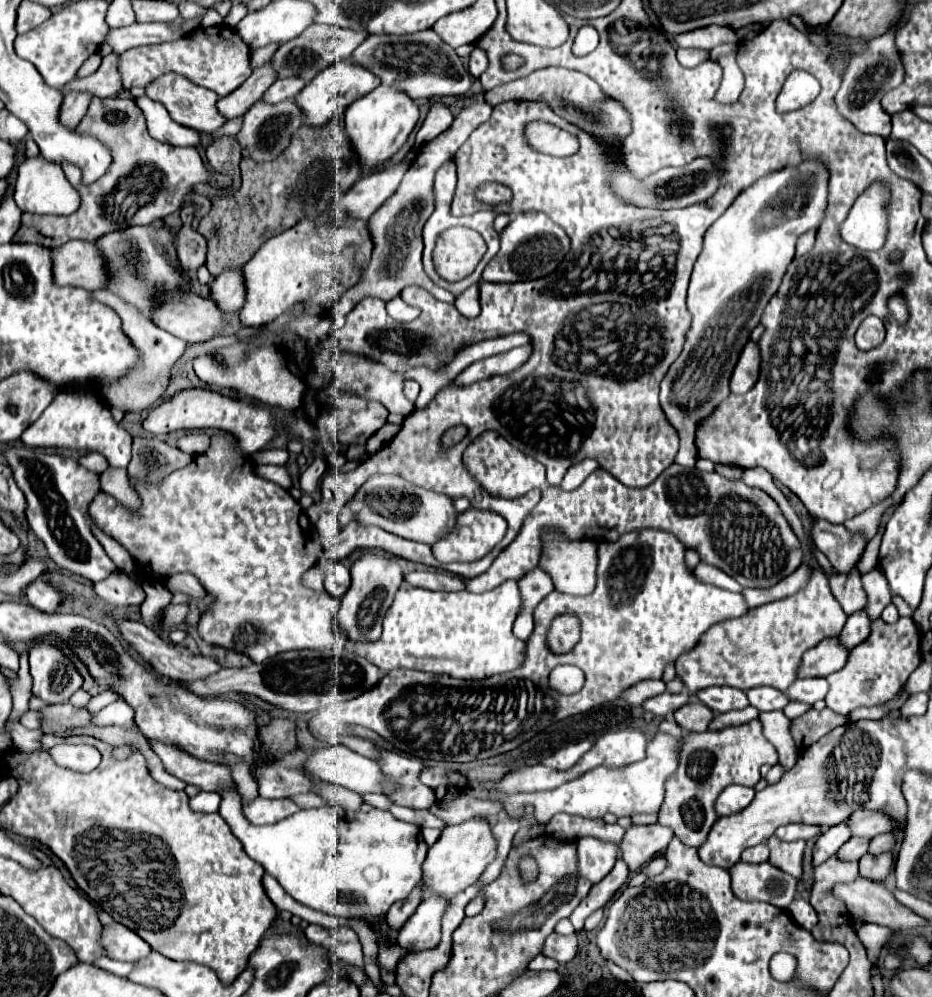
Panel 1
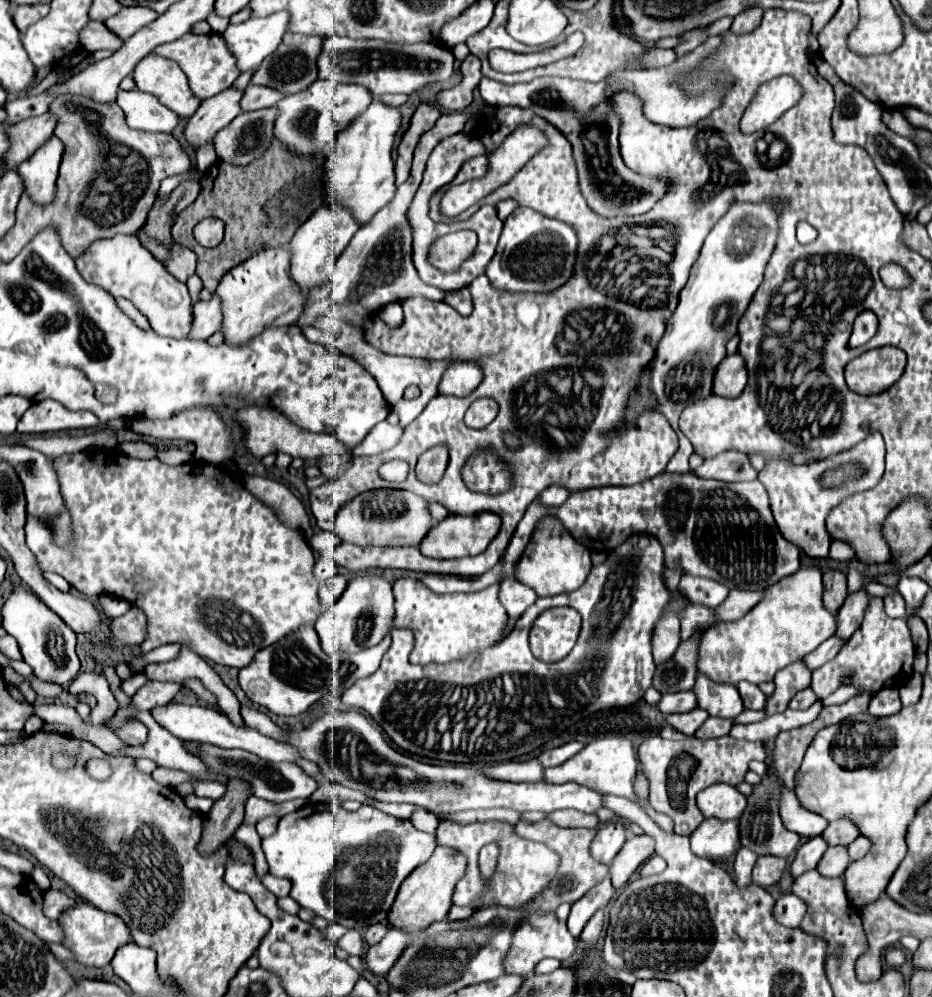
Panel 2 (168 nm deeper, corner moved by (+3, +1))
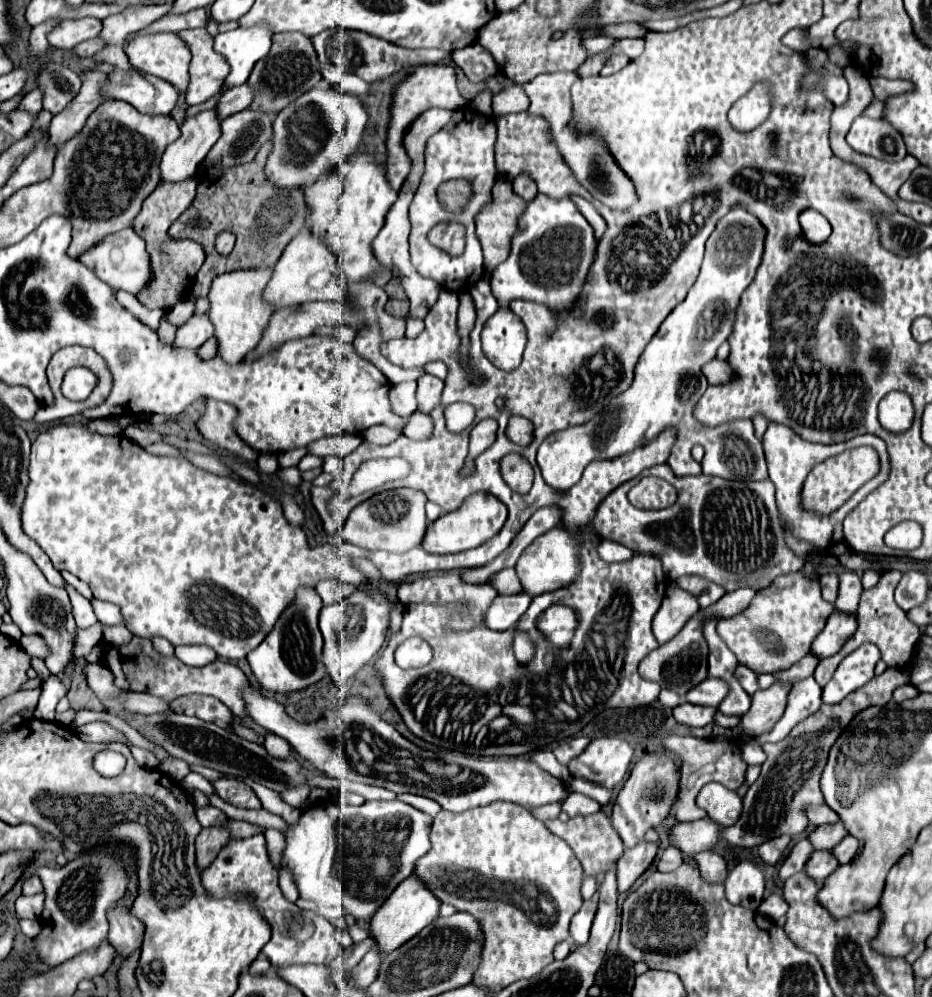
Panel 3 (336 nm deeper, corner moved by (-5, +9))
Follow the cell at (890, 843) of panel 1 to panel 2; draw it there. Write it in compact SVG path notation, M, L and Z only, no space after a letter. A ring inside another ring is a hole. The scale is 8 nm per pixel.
M862 835L856 837L850 845L848 845L848 855L850 855L850 861L856 861L856 859L862 859L870 849L870 841L864 839Z

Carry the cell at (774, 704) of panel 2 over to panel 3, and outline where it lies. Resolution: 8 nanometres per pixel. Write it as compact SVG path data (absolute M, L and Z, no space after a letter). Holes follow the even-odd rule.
M776 681L772 687L758 691L752 697L752 707L742 717L740 725L748 727L748 733L754 737L768 731L768 727L772 727L780 719L780 715L784 713L790 689L792 689L790 683Z

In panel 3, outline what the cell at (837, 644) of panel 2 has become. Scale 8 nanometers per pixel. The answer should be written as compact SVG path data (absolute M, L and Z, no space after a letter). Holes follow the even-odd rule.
M808 653L804 659L800 659L800 663L794 663L788 671L782 671L776 675L776 679L788 679L788 683L796 683L802 681L810 675L814 675L814 669L818 665L818 655L816 653Z

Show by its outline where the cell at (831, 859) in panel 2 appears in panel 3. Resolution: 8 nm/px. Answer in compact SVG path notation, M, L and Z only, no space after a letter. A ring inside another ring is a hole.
M826 849L826 851L814 851L812 859L808 861L806 871L808 871L808 875L812 875L812 879L826 881L828 875L832 875L838 865L840 863L838 863L838 859L834 857L834 853L830 849Z

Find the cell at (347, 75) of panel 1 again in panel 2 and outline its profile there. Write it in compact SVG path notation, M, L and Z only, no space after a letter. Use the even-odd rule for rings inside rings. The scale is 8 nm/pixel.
M318 79L308 89L288 95L280 99L276 131L274 135L284 143L284 147L294 155L316 155L324 153L328 145L336 143L336 135L360 115L368 103L372 103L372 95L362 85L336 85L332 81Z

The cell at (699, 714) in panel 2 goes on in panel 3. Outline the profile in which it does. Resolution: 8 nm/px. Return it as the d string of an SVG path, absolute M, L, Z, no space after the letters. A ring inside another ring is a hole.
M682 703L674 709L674 717L678 723L688 725L688 727L704 727L714 721L716 707L702 707L702 705L692 705L692 703Z

